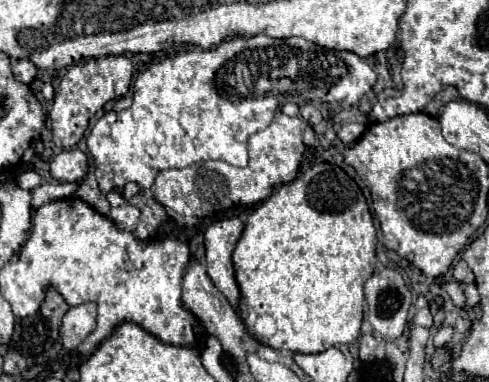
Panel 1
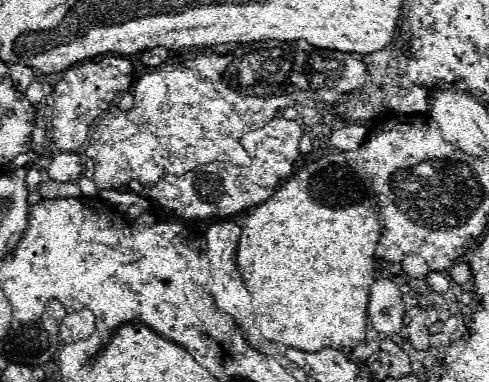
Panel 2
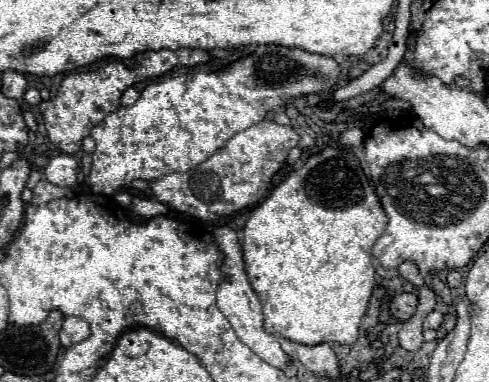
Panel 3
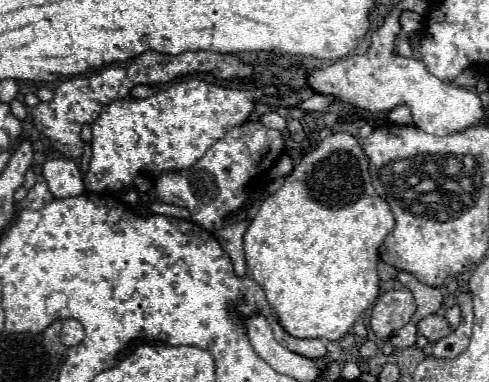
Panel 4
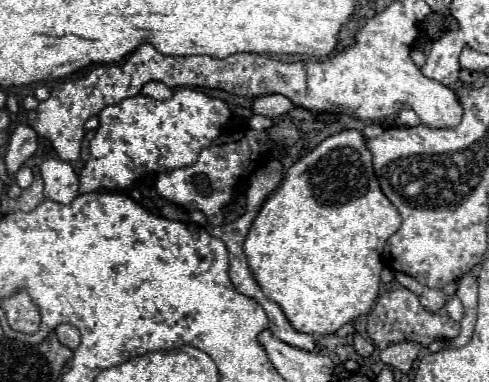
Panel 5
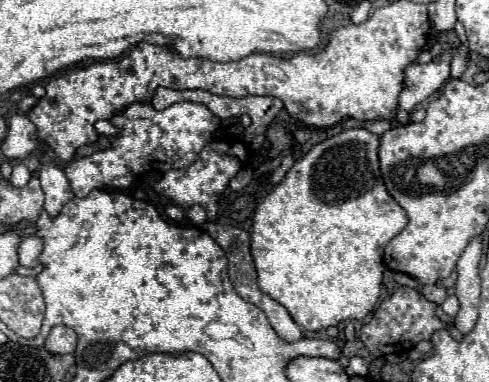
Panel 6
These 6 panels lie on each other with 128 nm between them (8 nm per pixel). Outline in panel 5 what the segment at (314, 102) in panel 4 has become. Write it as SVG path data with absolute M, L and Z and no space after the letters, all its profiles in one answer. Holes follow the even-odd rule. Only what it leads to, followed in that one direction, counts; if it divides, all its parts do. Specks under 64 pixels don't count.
M270 94L270 96L256 98L252 108L254 108L256 114L268 116L268 118L276 118L276 116L282 116L282 114L290 112L296 106L286 96L282 96L282 94Z

